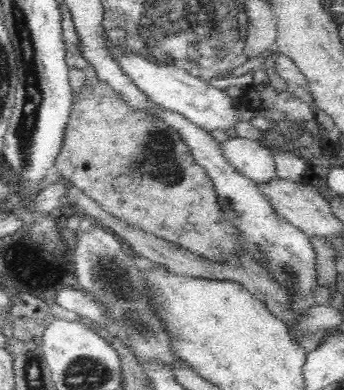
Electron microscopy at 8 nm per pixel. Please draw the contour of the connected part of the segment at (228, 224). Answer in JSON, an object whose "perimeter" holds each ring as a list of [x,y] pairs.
{"perimeter":[[[99,81],[93,86],[84,85],[75,98],[64,148],[54,164],[55,174],[70,179],[74,187],[90,196],[106,212],[135,228],[141,228],[143,232],[212,262],[240,264],[242,252],[252,248],[244,244],[241,231],[225,216],[212,179],[204,168],[194,162],[185,144],[179,132],[166,126],[161,118],[158,120],[151,114],[132,108],[110,85]]]}

